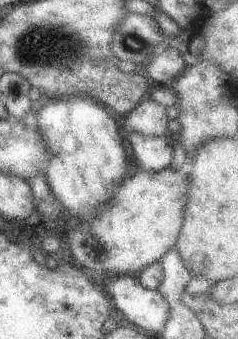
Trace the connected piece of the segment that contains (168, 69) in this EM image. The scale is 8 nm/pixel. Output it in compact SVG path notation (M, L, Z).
M167 49L158 55L153 55L151 62L139 65L139 74L142 74L153 86L167 86L177 76L184 72L186 64L175 49Z

